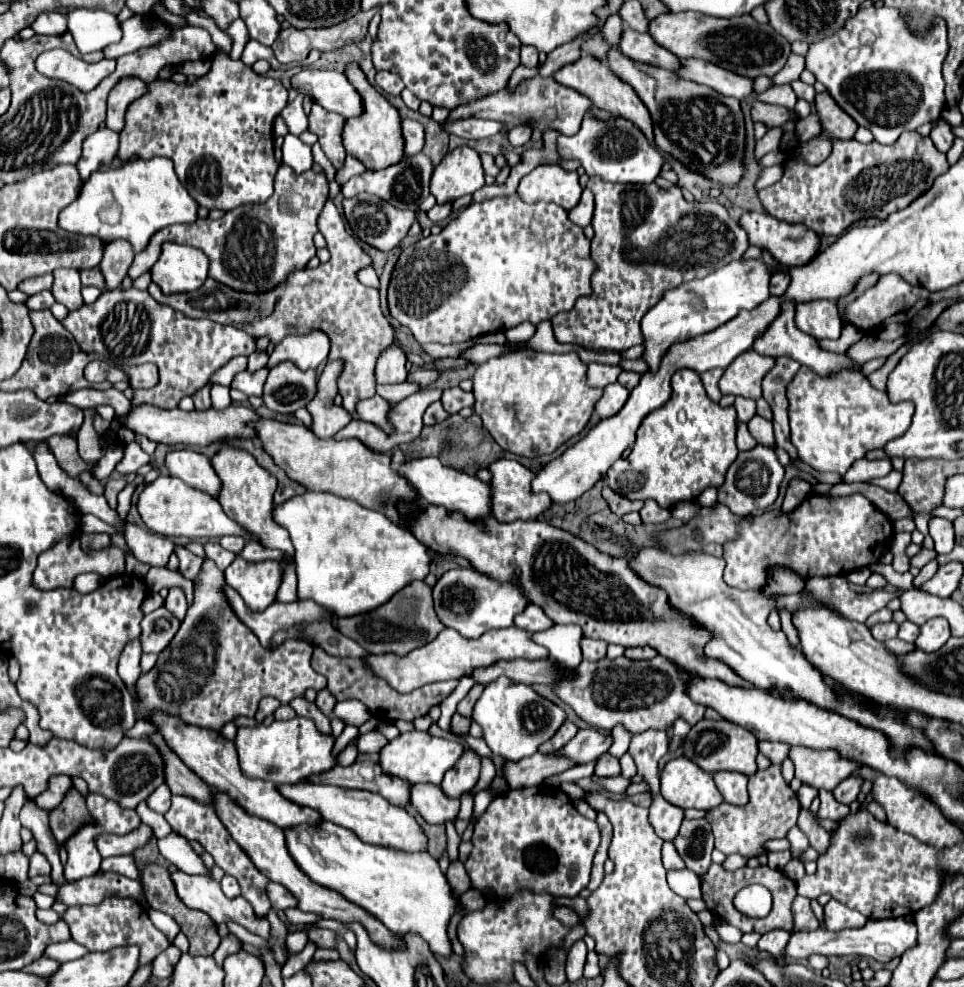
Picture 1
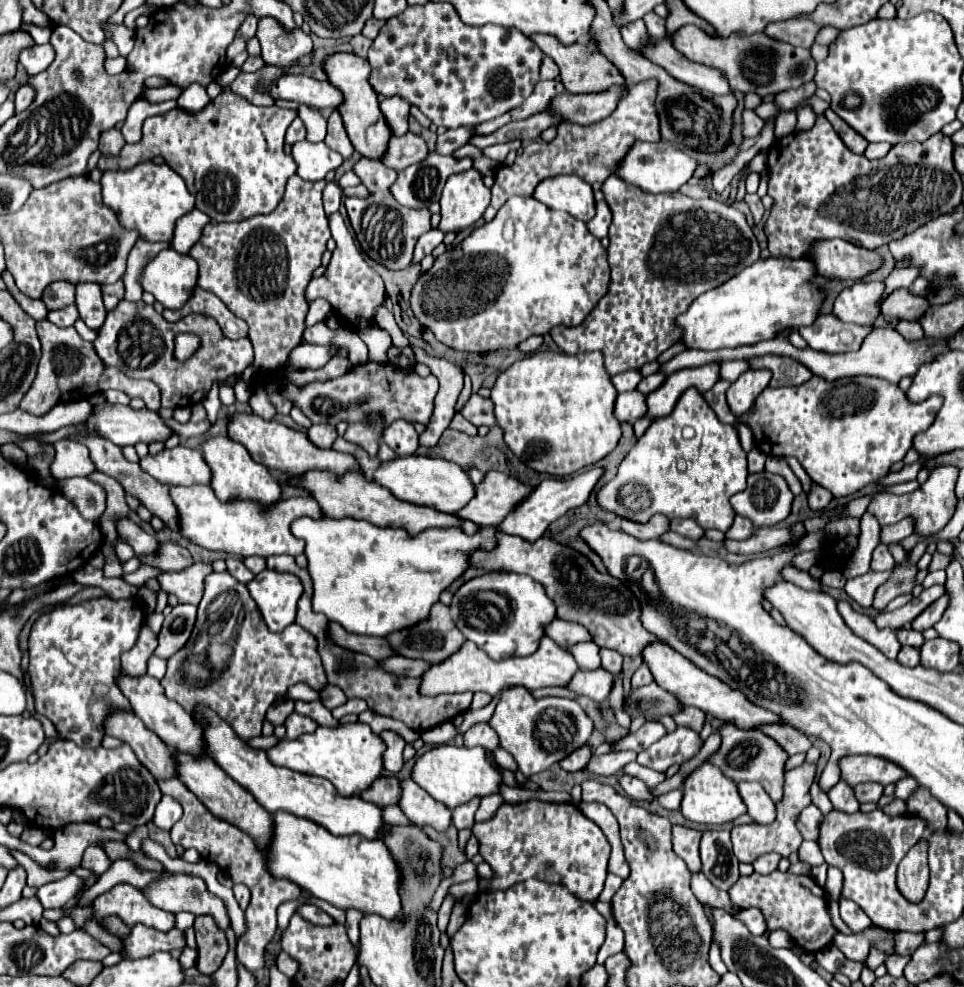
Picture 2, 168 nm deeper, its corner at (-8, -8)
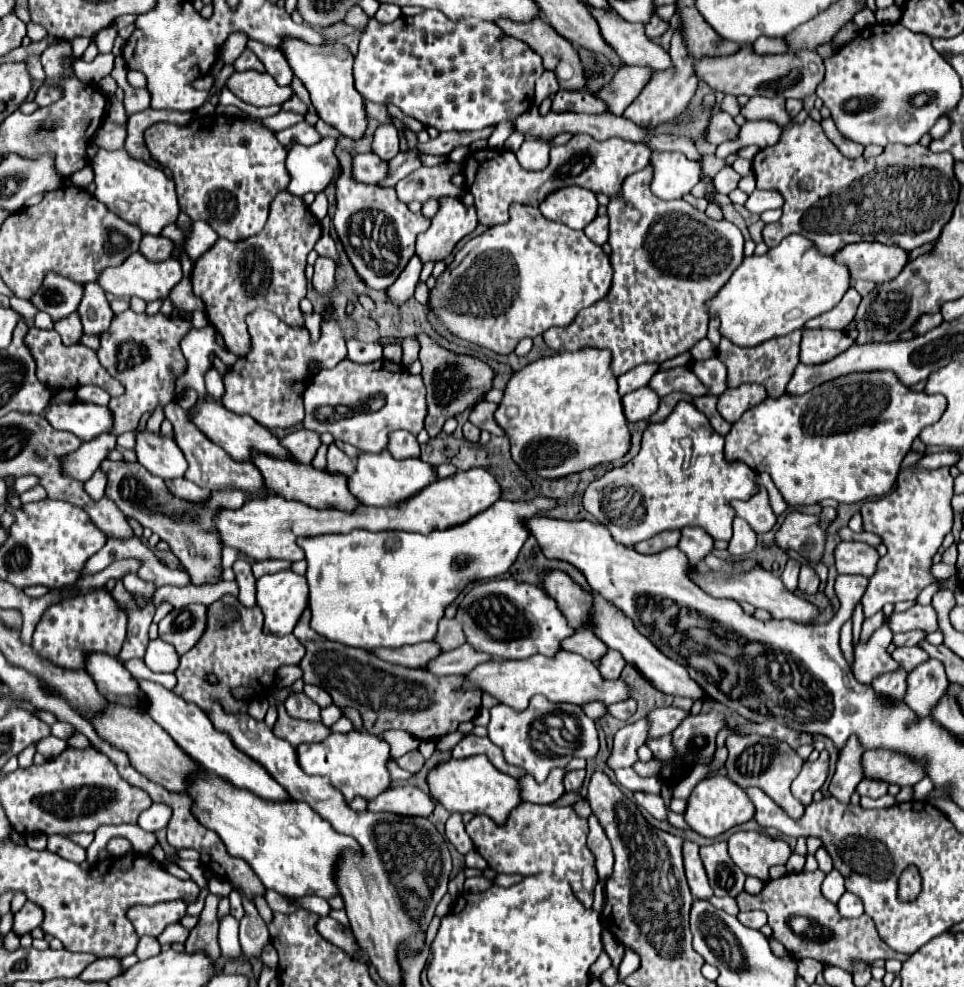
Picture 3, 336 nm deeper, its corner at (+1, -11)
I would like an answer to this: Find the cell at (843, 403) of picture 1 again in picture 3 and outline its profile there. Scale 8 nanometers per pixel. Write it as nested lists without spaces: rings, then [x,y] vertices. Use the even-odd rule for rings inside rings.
[[[854,373],[822,383],[804,395],[784,393],[776,399],[766,397],[732,423],[724,453],[726,459],[740,459],[756,473],[770,473],[788,505],[812,505],[820,499],[856,503],[892,489],[898,467],[910,451],[912,441],[924,427],[936,423],[944,409],[946,399],[942,395],[914,393],[902,385],[894,373]]]

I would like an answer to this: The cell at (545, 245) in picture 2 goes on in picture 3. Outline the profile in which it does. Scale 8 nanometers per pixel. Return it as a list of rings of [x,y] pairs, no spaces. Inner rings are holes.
[[[512,203],[508,223],[486,229],[464,247],[468,247],[468,253],[460,261],[452,261],[454,265],[450,263],[438,277],[434,289],[430,289],[426,309],[432,311],[454,337],[498,355],[514,353],[518,341],[524,337],[542,335],[550,327],[568,327],[582,309],[604,299],[610,289],[612,267],[602,247],[592,243],[584,231],[574,231],[560,221],[546,219],[538,207]]]

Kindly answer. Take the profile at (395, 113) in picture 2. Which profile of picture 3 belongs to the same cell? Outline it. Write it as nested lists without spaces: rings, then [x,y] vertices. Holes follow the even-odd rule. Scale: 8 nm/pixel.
[[[392,123],[378,125],[378,129],[374,133],[372,151],[378,153],[378,157],[384,157],[386,161],[390,161],[390,159],[394,159],[398,155],[398,151],[400,151],[400,135],[398,135],[398,129]]]

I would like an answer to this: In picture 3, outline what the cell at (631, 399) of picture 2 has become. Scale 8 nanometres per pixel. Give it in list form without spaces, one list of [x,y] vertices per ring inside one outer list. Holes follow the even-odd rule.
[[[648,387],[644,389],[636,389],[632,393],[626,393],[622,397],[622,407],[624,407],[624,415],[628,421],[642,421],[648,419],[650,415],[656,413],[660,399],[656,397],[656,393]]]

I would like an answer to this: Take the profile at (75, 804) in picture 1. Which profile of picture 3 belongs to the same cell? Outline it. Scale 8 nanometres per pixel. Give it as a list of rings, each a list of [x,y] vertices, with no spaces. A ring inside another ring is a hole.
[[[208,895],[204,901],[204,909],[200,913],[198,925],[190,931],[188,939],[186,939],[186,951],[188,953],[196,953],[196,951],[204,951],[212,961],[216,961],[220,957],[220,947],[216,941],[218,935],[218,895]]]

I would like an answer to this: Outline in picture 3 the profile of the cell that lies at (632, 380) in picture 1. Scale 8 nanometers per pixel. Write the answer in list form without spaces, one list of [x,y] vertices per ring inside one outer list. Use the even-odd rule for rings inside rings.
[[[674,367],[674,369],[668,369],[668,371],[658,371],[648,387],[652,391],[658,393],[658,397],[664,397],[672,391],[684,391],[692,397],[700,397],[700,395],[706,395],[706,387],[700,383],[700,379],[692,373],[692,369],[688,367]]]

